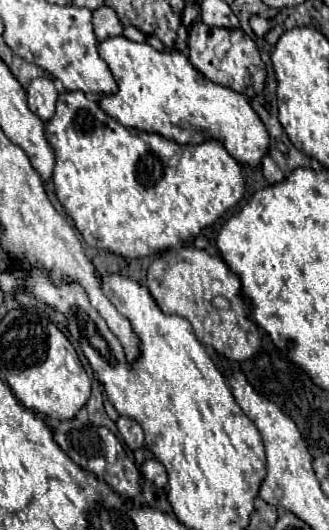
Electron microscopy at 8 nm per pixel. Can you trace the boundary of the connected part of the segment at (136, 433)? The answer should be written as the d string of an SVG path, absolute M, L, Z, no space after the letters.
M121 415L121 417L117 419L117 431L119 431L119 435L121 435L123 441L125 441L125 445L127 445L131 451L143 447L143 429L139 427L137 421Z

